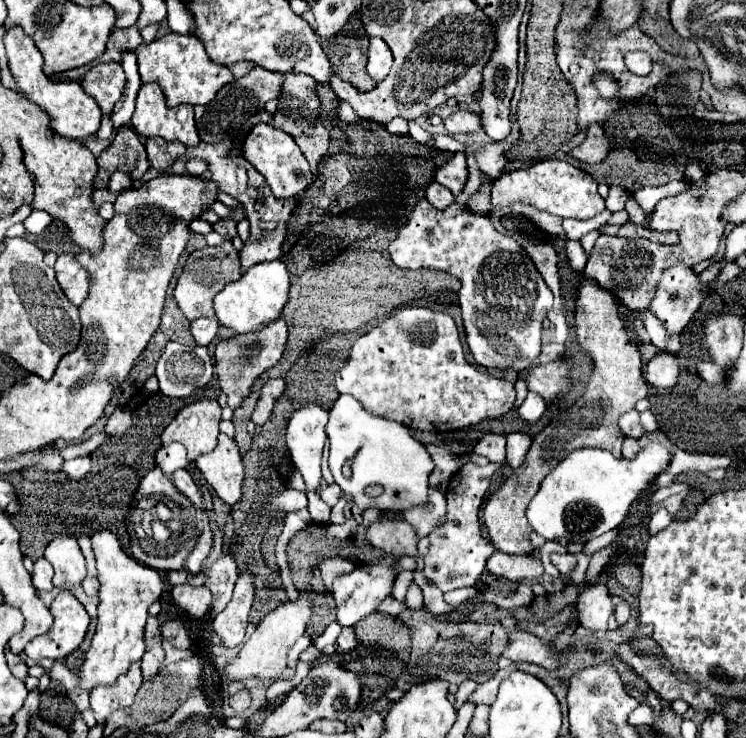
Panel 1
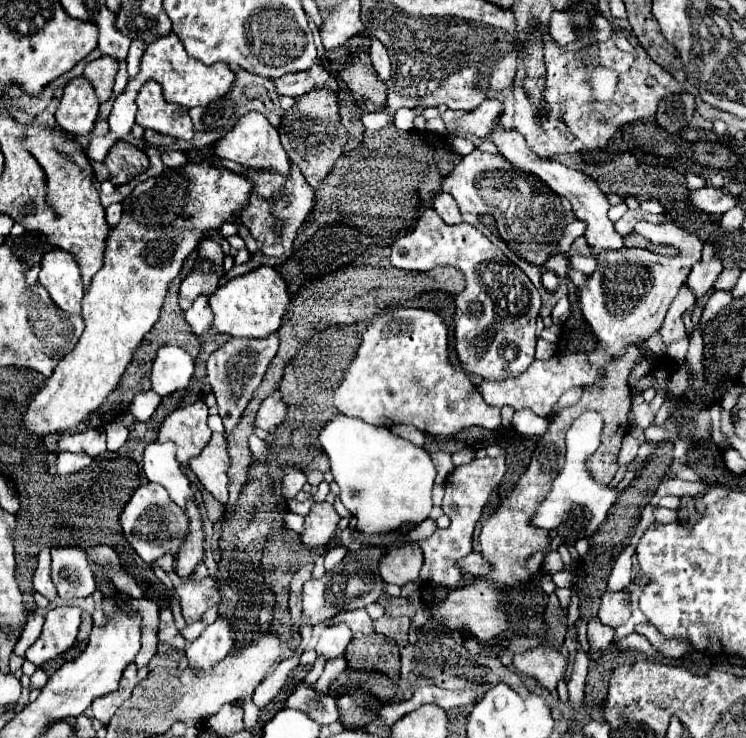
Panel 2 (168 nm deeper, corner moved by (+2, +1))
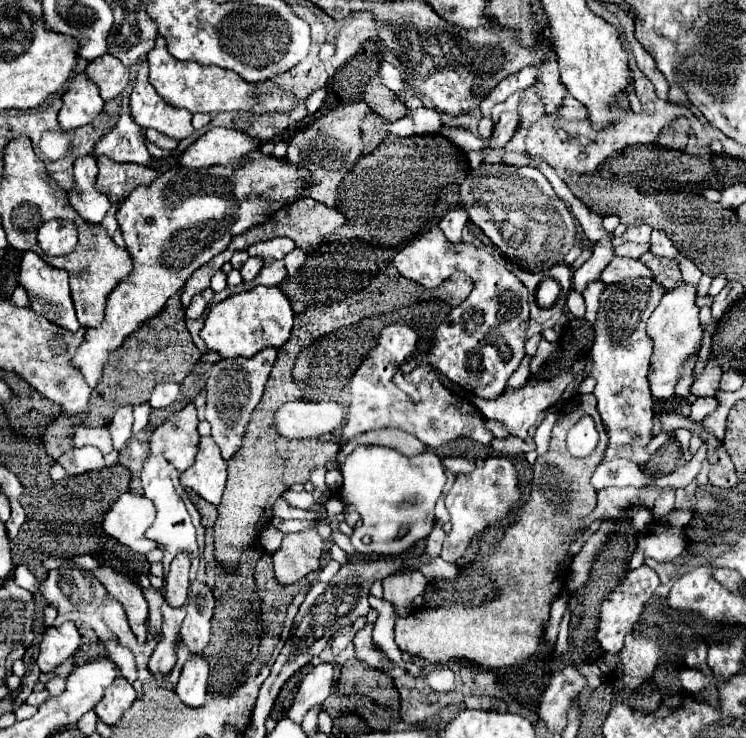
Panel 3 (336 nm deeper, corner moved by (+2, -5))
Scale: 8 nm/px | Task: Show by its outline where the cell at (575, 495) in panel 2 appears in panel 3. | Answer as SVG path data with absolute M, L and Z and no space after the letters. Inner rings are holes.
M590 416L580 418L568 432L568 452L572 456L588 456L598 444L598 430Z

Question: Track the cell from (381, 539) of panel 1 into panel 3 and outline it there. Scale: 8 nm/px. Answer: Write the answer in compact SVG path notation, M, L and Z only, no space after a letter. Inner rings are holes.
M410 572L410 574L394 574L382 580L384 584L384 600L388 600L396 614L404 616L408 612L410 602L424 592L428 580L422 572Z

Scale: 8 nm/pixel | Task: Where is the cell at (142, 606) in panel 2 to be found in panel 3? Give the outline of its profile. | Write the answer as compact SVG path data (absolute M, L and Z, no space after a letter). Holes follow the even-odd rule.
M100 564L100 566L94 568L92 572L94 572L94 576L106 586L108 594L110 594L112 598L116 598L116 600L124 606L132 632L136 634L138 642L144 644L146 638L148 638L148 628L146 628L148 604L146 604L146 600L144 600L142 590L140 590L128 576L116 572L116 570L110 568L110 566Z

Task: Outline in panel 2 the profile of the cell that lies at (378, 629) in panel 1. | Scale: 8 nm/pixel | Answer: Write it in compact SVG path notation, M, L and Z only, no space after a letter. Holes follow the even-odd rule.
M376 632L354 634L350 646L346 648L348 666L360 670L378 670L390 678L400 674L400 650L394 640L382 638Z

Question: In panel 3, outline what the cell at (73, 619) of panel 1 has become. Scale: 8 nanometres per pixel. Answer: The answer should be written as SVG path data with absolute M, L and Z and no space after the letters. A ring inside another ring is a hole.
M64 622L60 628L48 628L40 644L36 664L40 672L54 672L66 658L70 658L82 644L74 622Z

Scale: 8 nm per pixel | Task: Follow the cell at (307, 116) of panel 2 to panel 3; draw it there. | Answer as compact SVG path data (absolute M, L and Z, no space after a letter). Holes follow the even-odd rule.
M366 102L340 104L334 110L330 110L328 114L324 114L322 118L314 120L314 124L308 126L306 130L296 132L292 142L288 142L286 160L296 164L296 166L310 168L316 184L308 190L310 192L308 196L314 198L316 202L322 202L328 208L338 206L336 194L338 194L338 188L340 188L344 176L352 170L352 166L358 162L358 158L364 156L364 142L362 142L360 124L366 118L366 114L370 114L370 112L372 110Z

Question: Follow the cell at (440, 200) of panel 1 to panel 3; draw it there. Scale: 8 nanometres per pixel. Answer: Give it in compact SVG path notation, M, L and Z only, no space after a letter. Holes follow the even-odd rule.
M452 208L442 220L440 220L440 228L446 234L446 238L452 244L460 244L462 242L462 228L466 226L468 216L464 208Z

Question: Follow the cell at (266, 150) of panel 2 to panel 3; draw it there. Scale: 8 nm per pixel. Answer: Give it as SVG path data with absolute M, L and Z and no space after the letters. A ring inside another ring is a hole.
M210 128L180 154L178 162L184 168L208 168L216 164L228 166L242 162L244 156L256 148L258 140L250 138L246 132Z

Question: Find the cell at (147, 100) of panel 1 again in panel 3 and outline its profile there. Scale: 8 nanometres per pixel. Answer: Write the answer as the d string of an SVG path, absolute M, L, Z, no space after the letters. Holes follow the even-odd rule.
M142 62L138 70L134 90L130 94L130 110L136 124L140 124L142 128L154 128L174 140L184 140L194 132L190 122L192 114L182 108L174 108L172 104L166 104L148 82L146 62Z

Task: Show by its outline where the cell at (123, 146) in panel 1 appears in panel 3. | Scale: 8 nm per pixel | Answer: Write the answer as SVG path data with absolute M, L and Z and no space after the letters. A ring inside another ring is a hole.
M106 156L96 158L96 162L98 162L96 188L102 194L106 194L112 204L126 200L136 186L148 186L158 176L158 172L148 166L120 164ZM108 190L112 190L112 192L108 192Z

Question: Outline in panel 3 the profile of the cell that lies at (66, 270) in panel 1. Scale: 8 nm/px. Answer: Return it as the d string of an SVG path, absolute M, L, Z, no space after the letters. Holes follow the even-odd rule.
M24 252L22 260L20 260L20 270L18 270L18 286L22 286L28 292L30 298L30 310L40 314L42 318L50 320L52 324L58 324L64 330L76 332L80 328L78 320L76 320L76 312L74 312L74 304L70 298L70 286L68 286L68 272L54 268L50 264L46 264L38 254L34 252Z

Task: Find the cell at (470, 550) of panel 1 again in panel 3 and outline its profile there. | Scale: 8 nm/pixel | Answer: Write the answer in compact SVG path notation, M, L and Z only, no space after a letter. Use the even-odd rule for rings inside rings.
M492 456L484 460L482 468L476 468L470 474L456 476L456 482L446 496L446 508L452 518L452 530L444 540L442 558L444 560L458 560L464 550L470 546L472 538L492 526L494 522L500 522L508 518L510 512L516 510L520 502L520 488L518 488L518 474L514 464L508 456Z

